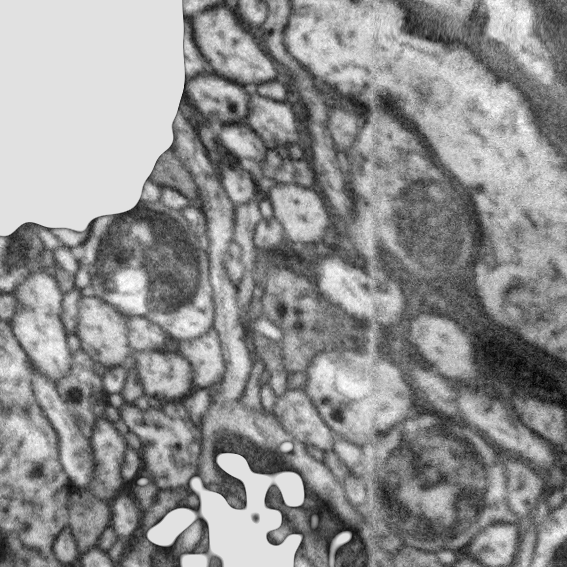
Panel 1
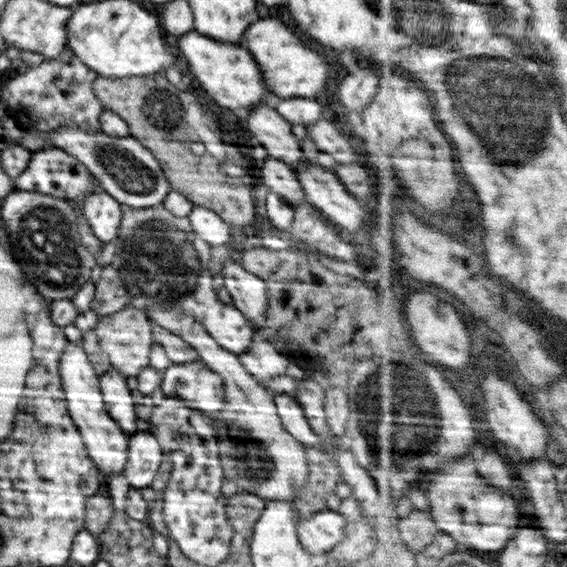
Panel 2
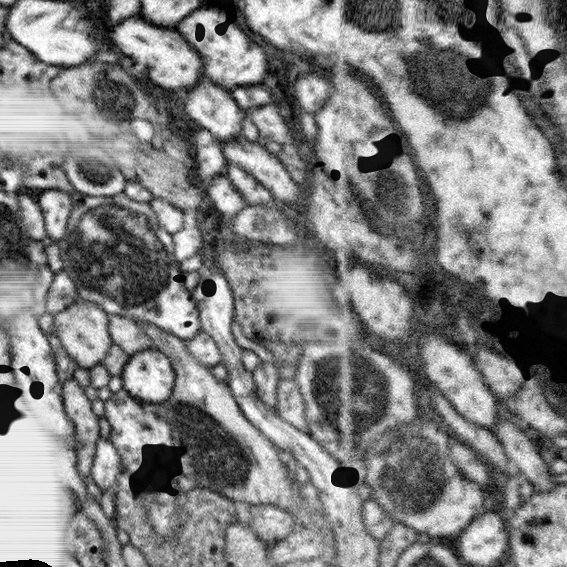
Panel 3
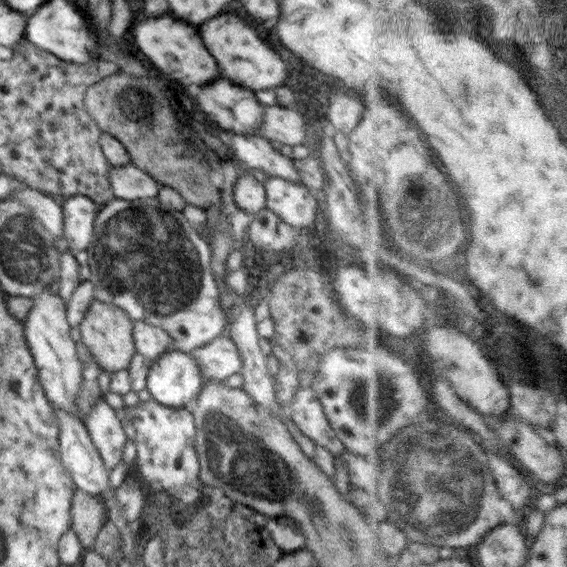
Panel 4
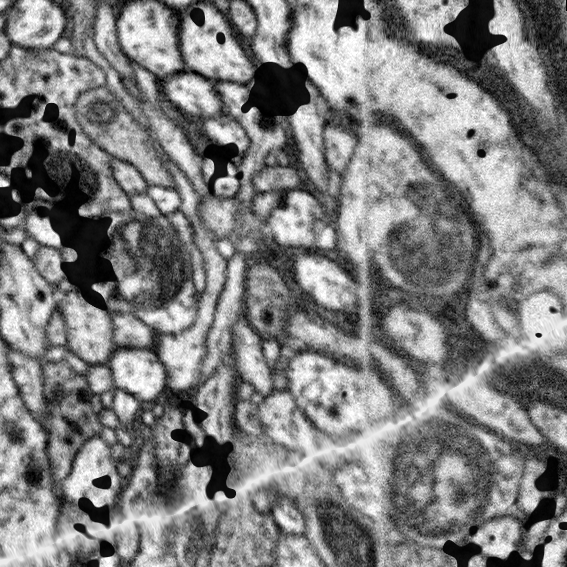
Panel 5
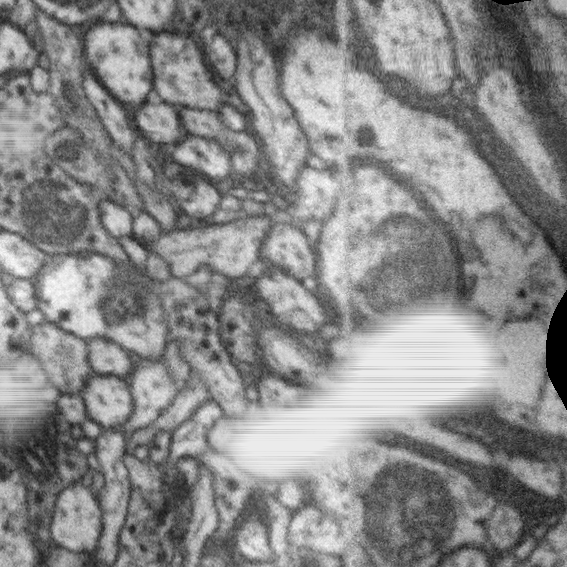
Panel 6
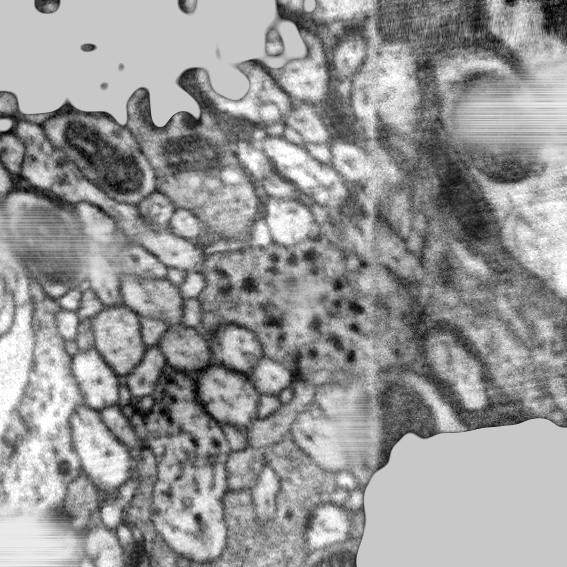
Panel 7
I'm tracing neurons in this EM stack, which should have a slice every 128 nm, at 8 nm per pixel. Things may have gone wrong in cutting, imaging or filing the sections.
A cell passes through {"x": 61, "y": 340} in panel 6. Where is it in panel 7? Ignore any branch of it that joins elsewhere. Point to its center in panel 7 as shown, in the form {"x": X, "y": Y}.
{"x": 117, "y": 333}

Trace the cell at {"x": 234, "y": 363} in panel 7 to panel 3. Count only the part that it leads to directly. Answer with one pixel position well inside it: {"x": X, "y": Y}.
{"x": 119, "y": 261}

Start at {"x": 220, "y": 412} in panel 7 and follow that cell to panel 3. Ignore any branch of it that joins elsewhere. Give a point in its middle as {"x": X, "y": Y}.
{"x": 149, "y": 375}

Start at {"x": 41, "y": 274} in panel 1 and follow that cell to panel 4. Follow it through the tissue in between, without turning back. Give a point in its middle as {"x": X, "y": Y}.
{"x": 47, "y": 331}

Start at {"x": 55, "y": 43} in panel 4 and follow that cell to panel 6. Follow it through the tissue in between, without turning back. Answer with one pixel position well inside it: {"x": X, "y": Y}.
{"x": 5, "y": 50}

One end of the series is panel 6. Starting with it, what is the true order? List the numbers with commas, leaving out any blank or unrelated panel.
6, 5, 1, 4, 3, 2, 7

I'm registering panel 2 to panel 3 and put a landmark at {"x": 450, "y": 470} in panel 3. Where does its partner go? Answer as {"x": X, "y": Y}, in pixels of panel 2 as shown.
{"x": 489, "y": 483}

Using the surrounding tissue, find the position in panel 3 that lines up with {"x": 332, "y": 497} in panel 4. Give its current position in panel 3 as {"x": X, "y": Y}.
{"x": 306, "y": 488}

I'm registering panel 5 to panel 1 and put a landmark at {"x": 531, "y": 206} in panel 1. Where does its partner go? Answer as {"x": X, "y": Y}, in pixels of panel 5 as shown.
{"x": 523, "y": 210}

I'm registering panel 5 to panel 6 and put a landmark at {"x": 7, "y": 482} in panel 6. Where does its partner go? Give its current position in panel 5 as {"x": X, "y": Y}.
{"x": 22, "y": 446}

